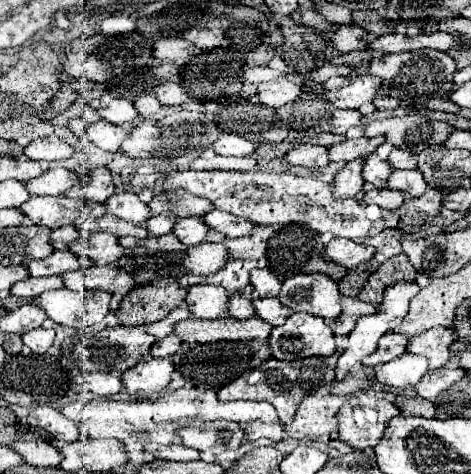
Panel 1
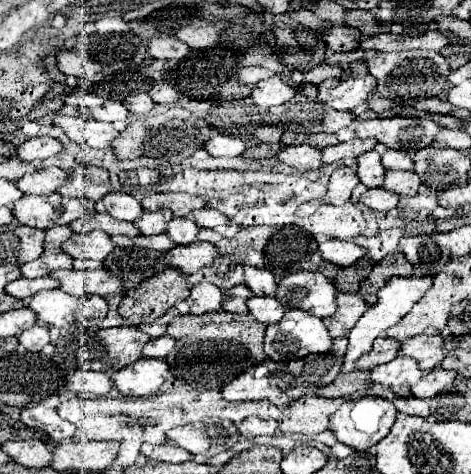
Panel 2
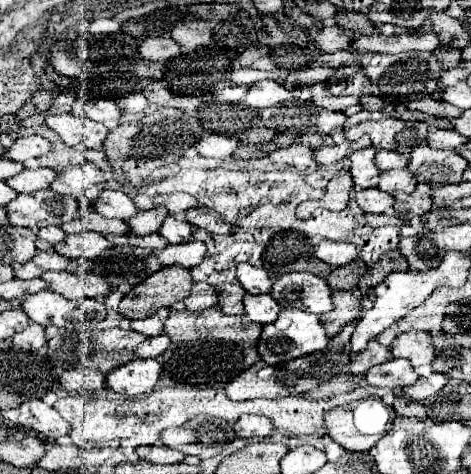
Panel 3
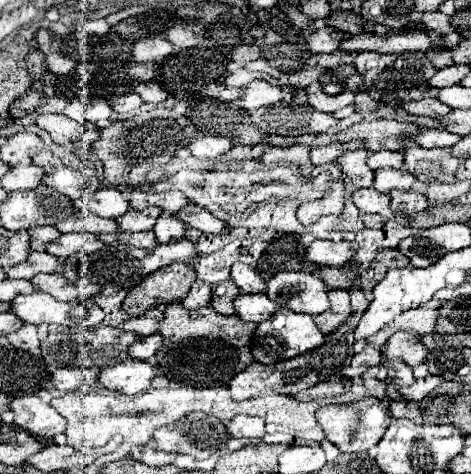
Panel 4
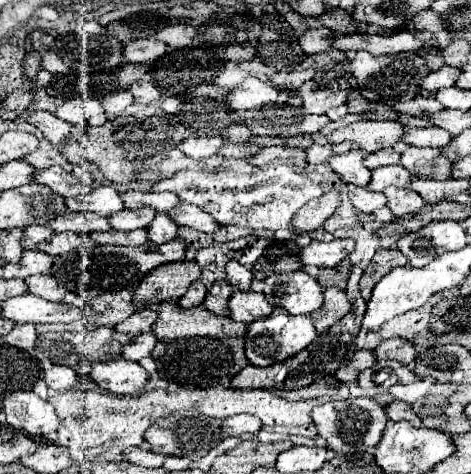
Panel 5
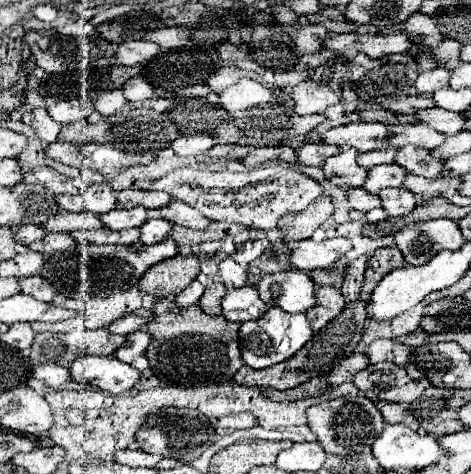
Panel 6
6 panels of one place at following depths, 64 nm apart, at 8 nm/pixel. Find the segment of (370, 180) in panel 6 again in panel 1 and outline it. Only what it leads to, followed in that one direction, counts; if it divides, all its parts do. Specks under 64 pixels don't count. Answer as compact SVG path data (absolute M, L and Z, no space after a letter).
M394 170L388 178L388 188L404 192L404 196L416 198L426 192L428 184L418 170Z

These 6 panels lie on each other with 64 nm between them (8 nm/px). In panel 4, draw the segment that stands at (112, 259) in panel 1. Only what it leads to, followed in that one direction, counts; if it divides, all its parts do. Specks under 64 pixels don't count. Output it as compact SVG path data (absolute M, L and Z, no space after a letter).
M60 234L56 240L48 242L44 250L52 256L70 256L74 252L98 252L104 244L94 234Z

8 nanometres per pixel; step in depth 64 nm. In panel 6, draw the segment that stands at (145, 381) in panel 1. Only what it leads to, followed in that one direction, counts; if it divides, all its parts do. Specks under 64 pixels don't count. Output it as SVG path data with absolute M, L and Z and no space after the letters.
M84 354L72 360L70 376L84 386L94 386L110 394L122 394L136 384L140 374L130 364L116 358Z

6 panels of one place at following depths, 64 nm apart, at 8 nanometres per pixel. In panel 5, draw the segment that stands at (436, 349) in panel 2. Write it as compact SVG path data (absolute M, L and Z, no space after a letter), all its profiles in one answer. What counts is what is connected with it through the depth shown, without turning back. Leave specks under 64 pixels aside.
M402 338L382 340L374 352L376 352L376 360L398 360L404 366L408 366L412 360L416 360L414 346Z

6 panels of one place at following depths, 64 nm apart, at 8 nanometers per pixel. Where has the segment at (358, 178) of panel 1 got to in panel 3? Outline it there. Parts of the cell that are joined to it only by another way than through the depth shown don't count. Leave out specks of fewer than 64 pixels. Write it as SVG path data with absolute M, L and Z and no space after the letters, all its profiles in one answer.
M340 170L326 188L326 194L322 196L322 200L312 202L312 208L326 208L326 210L344 210L348 204L348 194L352 190L354 182L350 180L350 174L346 170Z

